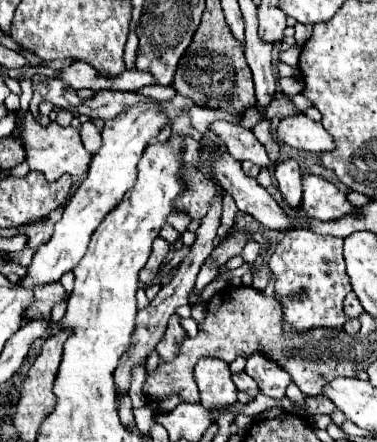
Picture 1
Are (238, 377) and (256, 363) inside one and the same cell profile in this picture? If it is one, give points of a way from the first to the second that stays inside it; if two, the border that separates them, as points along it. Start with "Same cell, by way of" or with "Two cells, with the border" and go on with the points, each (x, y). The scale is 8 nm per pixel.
Two cells, with the border (245, 370), (245, 372), (249, 374), (249, 376), (251, 376), (251, 378), (253, 378), (253, 380), (255, 380), (255, 382), (257, 383), (260, 393)

